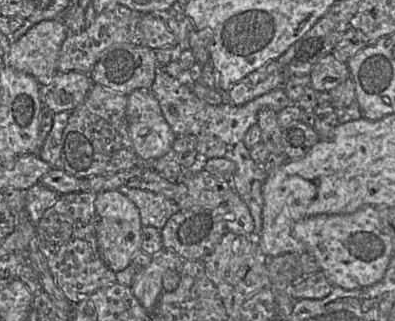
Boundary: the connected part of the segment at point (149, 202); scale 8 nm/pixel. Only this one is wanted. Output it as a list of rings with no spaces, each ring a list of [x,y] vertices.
[[[126,186],[117,190],[136,205],[142,226],[152,226],[161,230],[169,218],[179,211],[174,200],[160,193]]]

